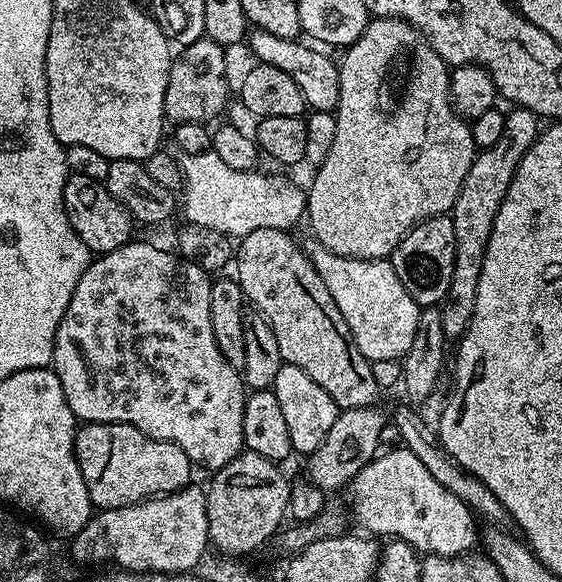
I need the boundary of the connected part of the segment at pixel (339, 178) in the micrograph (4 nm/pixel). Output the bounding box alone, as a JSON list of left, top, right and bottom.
[306,18,478,260]

